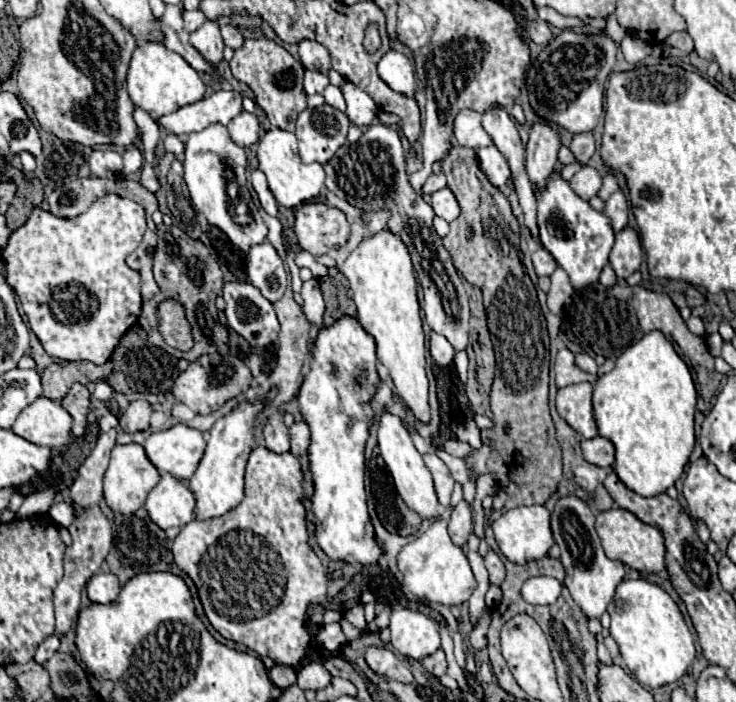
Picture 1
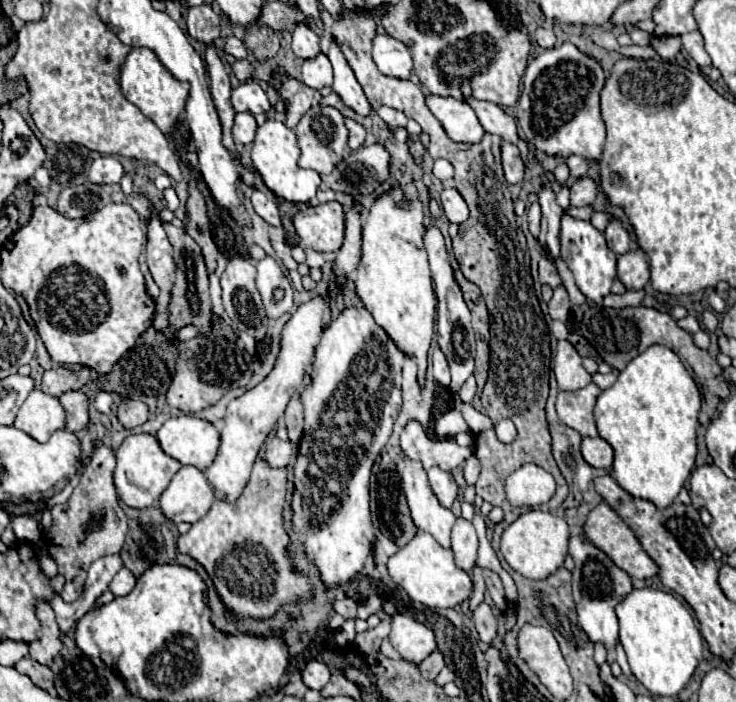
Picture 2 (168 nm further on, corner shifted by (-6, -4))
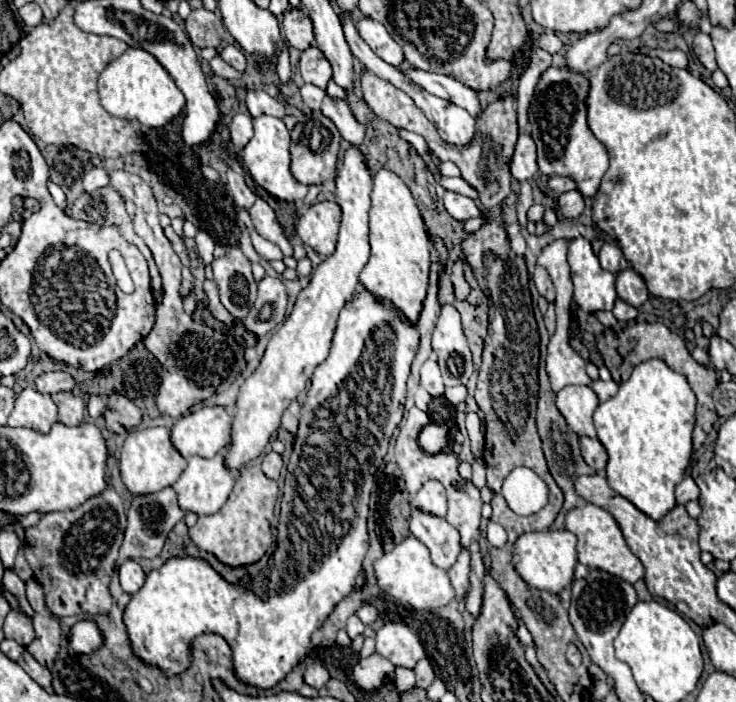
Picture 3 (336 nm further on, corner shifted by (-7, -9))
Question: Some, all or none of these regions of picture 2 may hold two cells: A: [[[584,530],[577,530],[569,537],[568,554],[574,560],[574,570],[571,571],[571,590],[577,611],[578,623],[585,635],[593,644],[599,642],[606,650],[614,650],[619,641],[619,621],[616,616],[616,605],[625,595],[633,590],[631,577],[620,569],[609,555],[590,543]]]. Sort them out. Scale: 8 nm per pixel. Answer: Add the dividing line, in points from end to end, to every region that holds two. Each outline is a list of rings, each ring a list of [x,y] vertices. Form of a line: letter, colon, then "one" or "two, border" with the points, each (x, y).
A: one

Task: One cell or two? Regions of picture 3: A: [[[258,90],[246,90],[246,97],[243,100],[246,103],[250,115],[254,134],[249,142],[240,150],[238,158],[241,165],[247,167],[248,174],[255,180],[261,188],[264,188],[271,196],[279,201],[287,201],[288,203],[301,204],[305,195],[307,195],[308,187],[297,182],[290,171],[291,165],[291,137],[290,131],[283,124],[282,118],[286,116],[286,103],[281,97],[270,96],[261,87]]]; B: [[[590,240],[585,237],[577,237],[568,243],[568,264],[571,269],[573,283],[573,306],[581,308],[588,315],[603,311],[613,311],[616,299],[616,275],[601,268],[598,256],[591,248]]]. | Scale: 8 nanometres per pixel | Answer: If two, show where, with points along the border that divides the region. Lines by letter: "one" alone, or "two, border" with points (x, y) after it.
A: two, border (252, 117), (267, 114), (281, 119)
B: one

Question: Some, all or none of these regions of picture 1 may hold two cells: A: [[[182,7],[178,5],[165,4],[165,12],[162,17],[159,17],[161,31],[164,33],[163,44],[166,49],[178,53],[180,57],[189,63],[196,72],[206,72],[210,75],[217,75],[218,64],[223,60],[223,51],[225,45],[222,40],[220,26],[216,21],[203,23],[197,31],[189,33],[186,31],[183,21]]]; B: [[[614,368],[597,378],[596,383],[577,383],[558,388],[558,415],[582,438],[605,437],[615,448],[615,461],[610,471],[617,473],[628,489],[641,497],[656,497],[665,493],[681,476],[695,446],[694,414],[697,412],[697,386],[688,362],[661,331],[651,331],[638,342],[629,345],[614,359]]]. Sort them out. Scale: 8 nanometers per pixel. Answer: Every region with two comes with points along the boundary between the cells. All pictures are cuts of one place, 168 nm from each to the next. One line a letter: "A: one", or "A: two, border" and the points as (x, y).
A: two, border (189, 33), (189, 44), (216, 70)
B: two, border (594, 384), (591, 394), (591, 405), (599, 435)

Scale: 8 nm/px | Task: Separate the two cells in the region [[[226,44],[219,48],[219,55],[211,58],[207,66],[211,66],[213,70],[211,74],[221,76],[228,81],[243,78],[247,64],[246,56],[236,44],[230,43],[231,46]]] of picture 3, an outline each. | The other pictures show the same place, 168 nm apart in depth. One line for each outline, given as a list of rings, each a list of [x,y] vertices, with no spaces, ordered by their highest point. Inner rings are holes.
[[[227,43],[223,44],[223,46],[219,48],[218,56],[221,56],[221,59],[223,59],[226,64],[233,67],[234,70],[245,74],[245,67],[247,64],[246,56],[244,56],[244,53],[240,50],[240,47],[236,44],[230,43],[231,46],[226,46],[226,44]]]
[[[215,56],[215,58],[211,58],[207,63],[207,66],[211,66],[211,74],[221,76],[221,78],[225,78],[228,81],[236,80],[238,78],[243,78],[244,74],[237,72],[233,67],[226,64],[221,56]]]

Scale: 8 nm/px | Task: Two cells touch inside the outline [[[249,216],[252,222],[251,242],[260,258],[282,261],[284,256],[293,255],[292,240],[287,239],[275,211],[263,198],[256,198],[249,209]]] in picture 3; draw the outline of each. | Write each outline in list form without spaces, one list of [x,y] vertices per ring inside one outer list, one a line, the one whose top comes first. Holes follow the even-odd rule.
[[[256,198],[253,206],[249,209],[249,216],[251,216],[252,228],[262,238],[277,244],[285,257],[293,255],[292,240],[287,239],[279,225],[275,211],[263,198]]]
[[[253,228],[251,232],[251,242],[257,254],[261,256],[260,258],[267,261],[283,260],[284,254],[281,253],[279,246],[262,238]]]

